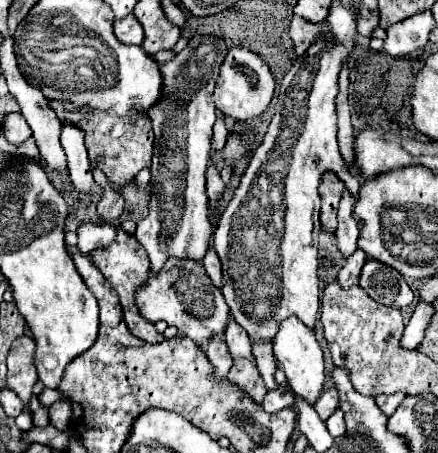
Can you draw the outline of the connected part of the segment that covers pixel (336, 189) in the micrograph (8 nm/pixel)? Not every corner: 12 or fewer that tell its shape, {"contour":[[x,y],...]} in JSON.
{"contour":[[334,171],[320,179],[322,229],[336,233],[336,213],[346,185]]}

